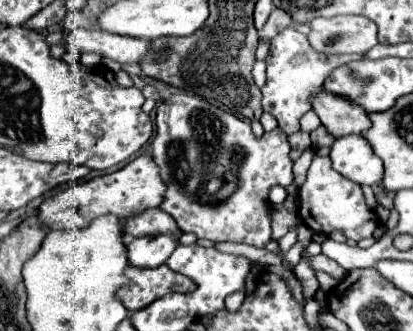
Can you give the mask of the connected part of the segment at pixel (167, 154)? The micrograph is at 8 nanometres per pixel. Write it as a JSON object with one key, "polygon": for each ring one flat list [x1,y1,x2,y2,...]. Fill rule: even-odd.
{"polygon":[[173,94,159,104,155,122,157,136,151,142,151,158,167,186,159,208,171,214,183,232,193,232,197,238,207,238,211,242,243,242,265,248,271,240,269,190,273,186,285,188,293,182,293,160,289,158,291,146,287,134,275,128,257,138,251,130,251,122,239,120,193,94]]}

